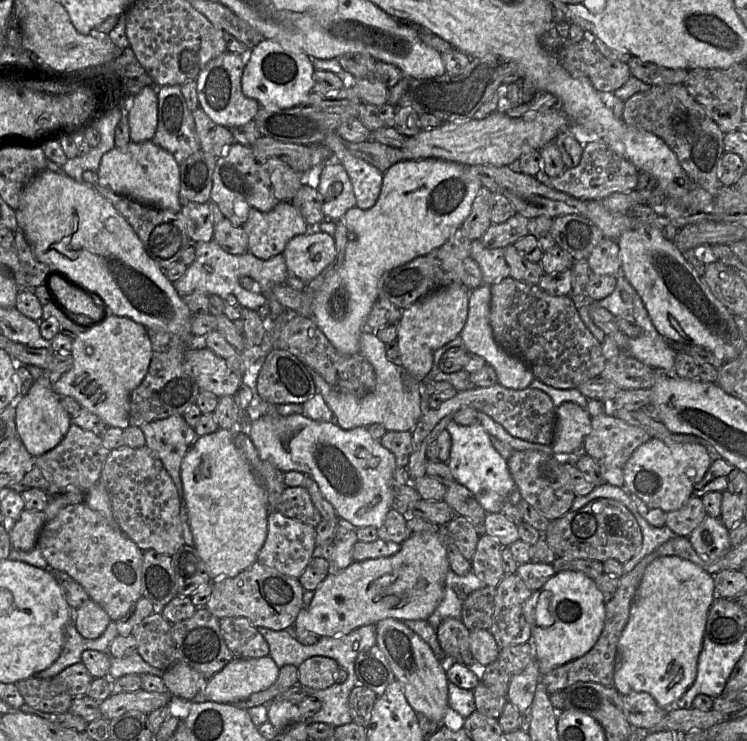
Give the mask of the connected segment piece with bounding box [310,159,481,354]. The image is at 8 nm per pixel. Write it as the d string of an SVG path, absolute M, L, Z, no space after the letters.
M423 159L423 160L402 160L393 164L389 169L383 173L382 185L379 197L376 203L369 209L362 210L357 207L350 208L343 216L343 220L347 230L347 244L345 248L345 255L342 264L335 270L327 273L323 284L316 292L316 297L313 299L313 306L311 309L310 318L313 319L317 327L323 332L330 343L343 354L358 354L359 340L363 331L366 330L366 320L374 305L378 300L378 283L381 277L387 271L399 267L411 260L424 256L432 250L442 246L450 236L461 227L464 220L468 217L472 202L477 195L481 185L479 180L470 173L465 173L463 165L449 162L442 159Z

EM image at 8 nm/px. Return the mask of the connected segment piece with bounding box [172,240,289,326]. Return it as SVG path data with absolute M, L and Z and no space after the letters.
M215 240L209 242L196 242L195 253L195 260L187 267L185 274L179 280L172 282L180 297L192 294L195 291L200 291L207 295L216 294L222 299L226 299L229 295L233 295L243 308L255 311L259 309L260 306L267 303L270 307L270 315L266 319L262 319L266 326L268 326L268 323L273 322L284 310L289 310L284 308L272 294L273 287L279 284L285 284L289 275L282 253L269 260L259 259L249 251L241 255L232 255L223 250Z

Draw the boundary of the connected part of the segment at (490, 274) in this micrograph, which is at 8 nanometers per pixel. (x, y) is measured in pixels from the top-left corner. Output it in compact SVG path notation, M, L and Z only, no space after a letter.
M480 239L471 241L470 257L482 272L482 285L492 285L509 277L509 267L504 257L504 248L488 249Z

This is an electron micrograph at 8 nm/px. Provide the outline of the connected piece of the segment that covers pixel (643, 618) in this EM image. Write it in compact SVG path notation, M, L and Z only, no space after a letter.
M678 556L659 557L651 562L638 586L629 620L617 644L613 687L619 694L647 692L660 707L672 707L695 681L706 621L715 598L713 576L701 567Z

